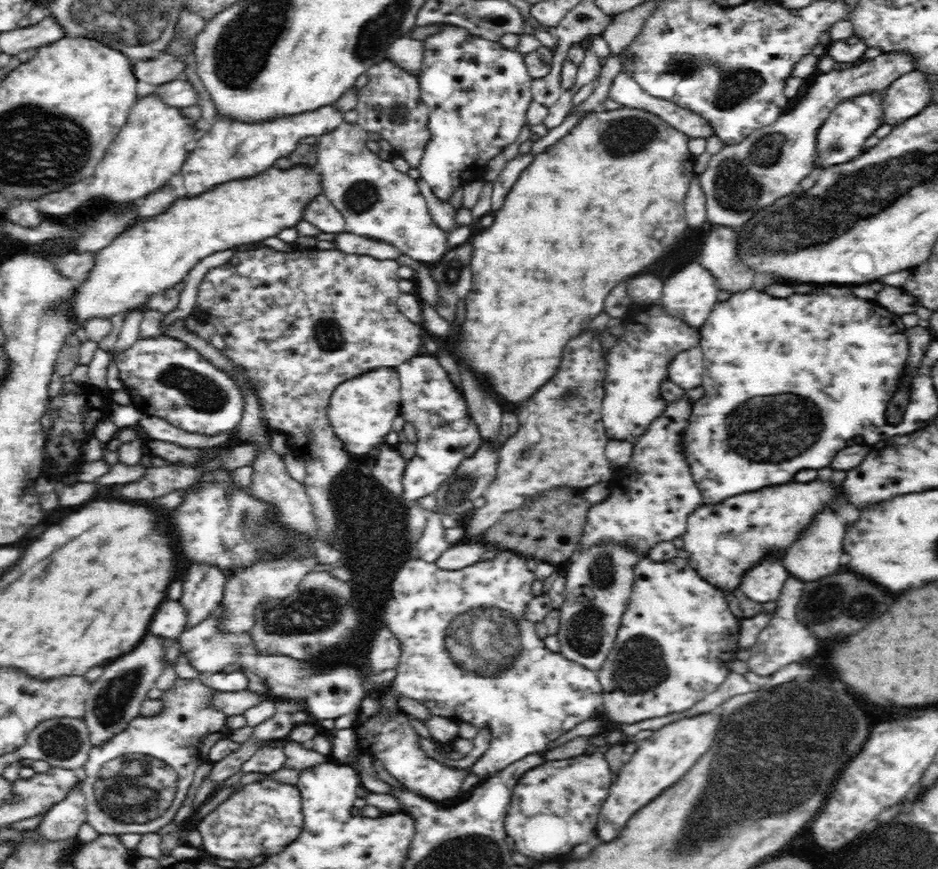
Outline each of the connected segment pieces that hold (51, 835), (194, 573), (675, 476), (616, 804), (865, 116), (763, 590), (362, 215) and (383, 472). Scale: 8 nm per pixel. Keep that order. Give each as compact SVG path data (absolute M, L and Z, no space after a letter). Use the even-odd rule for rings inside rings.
M78 786L45 814L35 832L39 840L64 840L77 836L84 822L87 822L86 797Z
M198 564L188 570L188 578L183 582L181 605L188 613L185 629L206 619L218 602L223 599L228 574L214 564Z
M689 398L669 402L668 406L665 406L666 412L663 412L660 418L654 419L654 422L647 426L646 432L635 440L631 461L625 467L616 469L609 481L610 496L601 503L590 505L587 510L578 548L586 549L589 545L613 541L621 546L633 546L646 556L654 544L668 542L685 534L686 518L689 518L697 506L703 504L702 495L694 483L680 445L682 432L688 426L688 418L692 415L693 403Z
M718 710L706 712L694 718L682 718L678 722L672 722L656 730L648 740L642 740L638 750L632 754L632 760L622 768L622 774L615 776L614 786L610 786L610 794L599 812L600 818L598 818L598 828L596 828L598 836L604 842L614 840L620 834L620 830L626 826L630 816L638 808L642 808L642 804L648 804L660 792L664 792L676 780L680 780L686 774L686 770L690 770L694 762L712 746L719 724L720 712Z
M872 90L872 92L864 92L860 96L852 96L846 98L842 103L837 104L836 108L830 113L830 116L823 122L823 125L817 130L818 142L816 142L817 158L820 159L820 170L838 164L845 164L854 160L856 156L864 154L864 150L860 150L864 146L864 142L872 135L875 135L876 128L882 126L884 122L880 120L884 113L882 110L884 90Z
M774 553L762 558L754 568L750 568L749 572L740 578L738 586L750 600L761 604L775 602L784 582L788 580L786 574L789 572L782 566L782 562L772 562L770 558L774 558Z
M342 120L340 126L329 134L317 138L316 168L322 175L322 195L326 196L345 218L344 232L367 237L371 240L389 242L402 255L429 265L436 263L450 249L448 235L432 221L428 213L428 204L420 193L417 180L396 170L393 160L380 160L376 153L366 147L367 140L366 130L357 123L345 120Z
M381 447L379 454L372 461L372 474L376 480L379 480L392 495L403 500L402 477L407 462L400 456L396 447Z

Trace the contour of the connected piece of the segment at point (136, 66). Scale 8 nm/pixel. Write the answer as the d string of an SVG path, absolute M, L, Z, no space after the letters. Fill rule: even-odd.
M162 53L153 59L133 62L133 73L138 81L149 82L157 87L172 82L186 70L184 59L171 53Z

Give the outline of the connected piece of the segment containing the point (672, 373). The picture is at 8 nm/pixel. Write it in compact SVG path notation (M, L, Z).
M696 345L688 350L683 350L671 360L668 378L683 389L693 389L700 386L702 378L702 350Z

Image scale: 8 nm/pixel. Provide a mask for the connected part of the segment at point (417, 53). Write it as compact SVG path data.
M404 35L397 38L386 51L386 59L403 68L406 72L417 76L422 70L424 58L424 43Z

